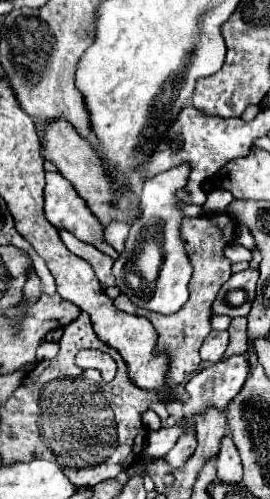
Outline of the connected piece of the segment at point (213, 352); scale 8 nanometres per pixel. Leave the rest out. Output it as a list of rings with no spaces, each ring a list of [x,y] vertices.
[[[213,330],[205,338],[205,342],[201,346],[201,360],[205,360],[205,362],[219,362],[223,358],[225,350],[227,350],[227,344],[229,344],[227,330],[223,330],[223,332]]]

